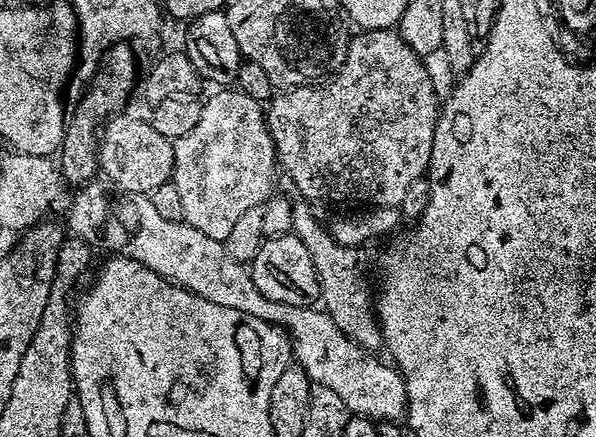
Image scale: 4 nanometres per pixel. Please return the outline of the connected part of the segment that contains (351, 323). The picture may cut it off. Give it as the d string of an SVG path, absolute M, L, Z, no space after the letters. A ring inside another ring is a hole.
M300 198L292 205L292 230L291 235L296 236L302 242L302 246L306 246L306 250L310 250L310 258L314 258L314 268L320 279L319 299L324 300L322 303L323 311L328 313L330 318L334 318L334 326L338 326L338 330L342 330L342 334L346 334L355 344L359 344L365 350L379 349L382 344L380 335L380 326L378 317L374 311L374 292L368 289L368 280L364 277L364 260L360 257L362 254L360 248L347 248L332 237L331 231L327 227L324 228L316 221L316 216L312 213L313 205L309 201Z

